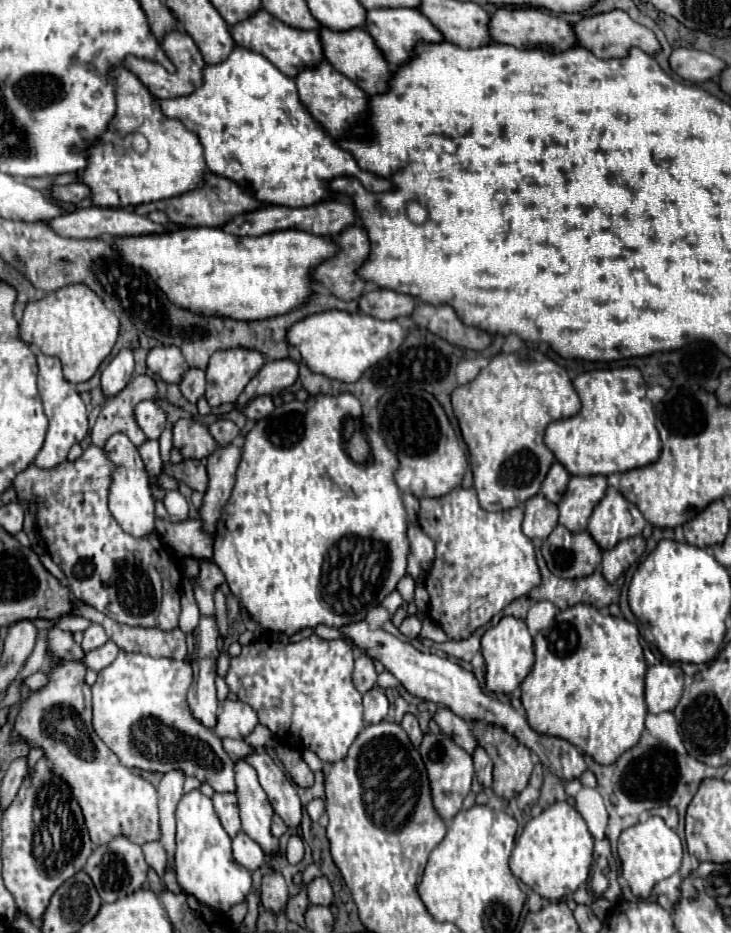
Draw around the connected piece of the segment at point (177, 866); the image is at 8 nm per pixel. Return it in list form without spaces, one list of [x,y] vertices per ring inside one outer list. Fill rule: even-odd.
[[[191,790],[181,796],[177,810],[177,832],[175,832],[175,856],[173,870],[179,886],[193,894],[201,904],[213,906],[221,912],[229,912],[231,906],[245,900],[251,890],[251,872],[239,866],[231,854],[231,838],[223,830],[211,798],[203,796],[199,790]]]

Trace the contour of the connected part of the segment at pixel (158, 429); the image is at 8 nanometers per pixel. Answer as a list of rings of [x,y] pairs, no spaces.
[[[143,400],[135,406],[135,418],[139,428],[145,432],[149,440],[159,440],[163,428],[165,428],[165,412],[153,402],[153,400]]]

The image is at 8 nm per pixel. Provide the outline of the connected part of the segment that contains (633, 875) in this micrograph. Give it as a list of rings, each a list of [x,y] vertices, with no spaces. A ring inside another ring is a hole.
[[[651,816],[647,822],[639,822],[627,830],[621,832],[619,836],[619,844],[617,844],[617,852],[621,858],[621,874],[627,880],[631,892],[639,898],[649,898],[653,892],[653,886],[663,880],[673,876],[679,871],[682,863],[683,846],[679,840],[679,823],[677,825],[677,834],[665,826],[665,822],[661,822],[661,818]]]

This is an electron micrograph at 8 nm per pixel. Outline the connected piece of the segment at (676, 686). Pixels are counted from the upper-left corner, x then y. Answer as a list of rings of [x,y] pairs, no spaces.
[[[661,662],[647,668],[645,698],[647,710],[653,714],[673,710],[681,700],[683,692],[683,670],[675,664]]]

